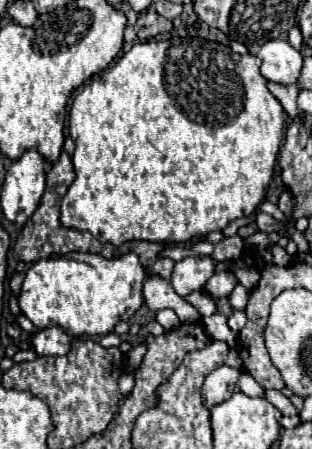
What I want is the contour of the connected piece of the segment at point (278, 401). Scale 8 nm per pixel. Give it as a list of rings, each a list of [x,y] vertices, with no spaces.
[[[266,389],[264,391],[264,397],[274,405],[274,407],[278,407],[278,409],[286,409],[284,413],[288,415],[288,417],[294,417],[296,415],[296,407],[290,403],[290,399],[286,397],[286,395],[282,395],[280,391],[276,391],[276,389]]]

